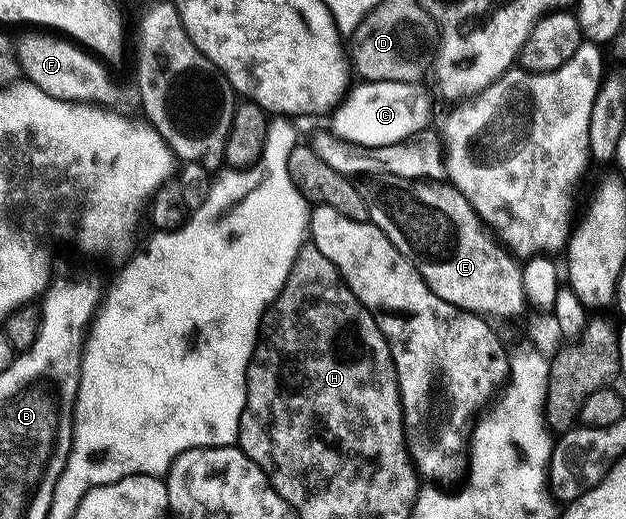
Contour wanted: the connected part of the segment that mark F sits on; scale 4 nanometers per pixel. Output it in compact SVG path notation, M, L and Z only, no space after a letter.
M26 32L16 42L17 69L40 92L69 102L110 104L118 94L118 86L110 79L107 67L93 53L54 32Z

